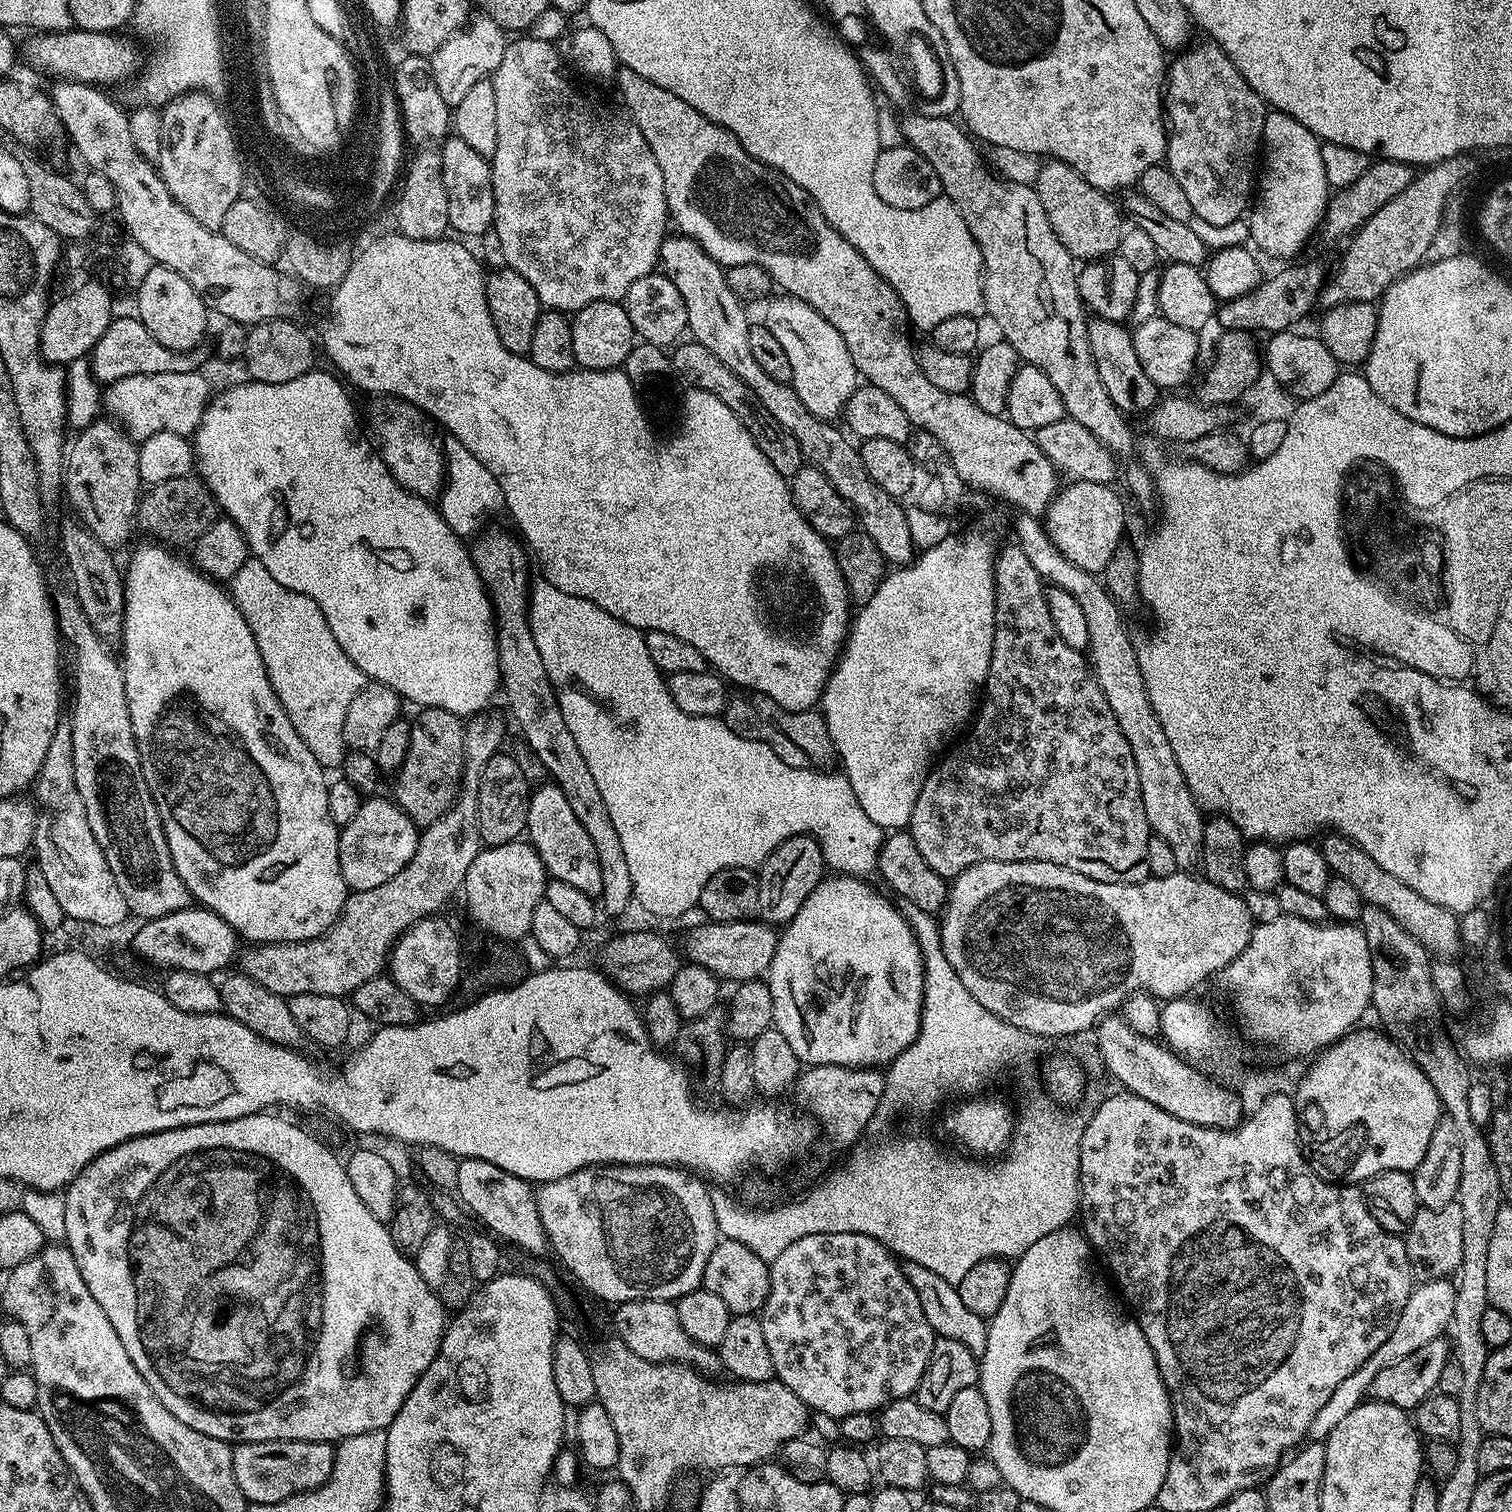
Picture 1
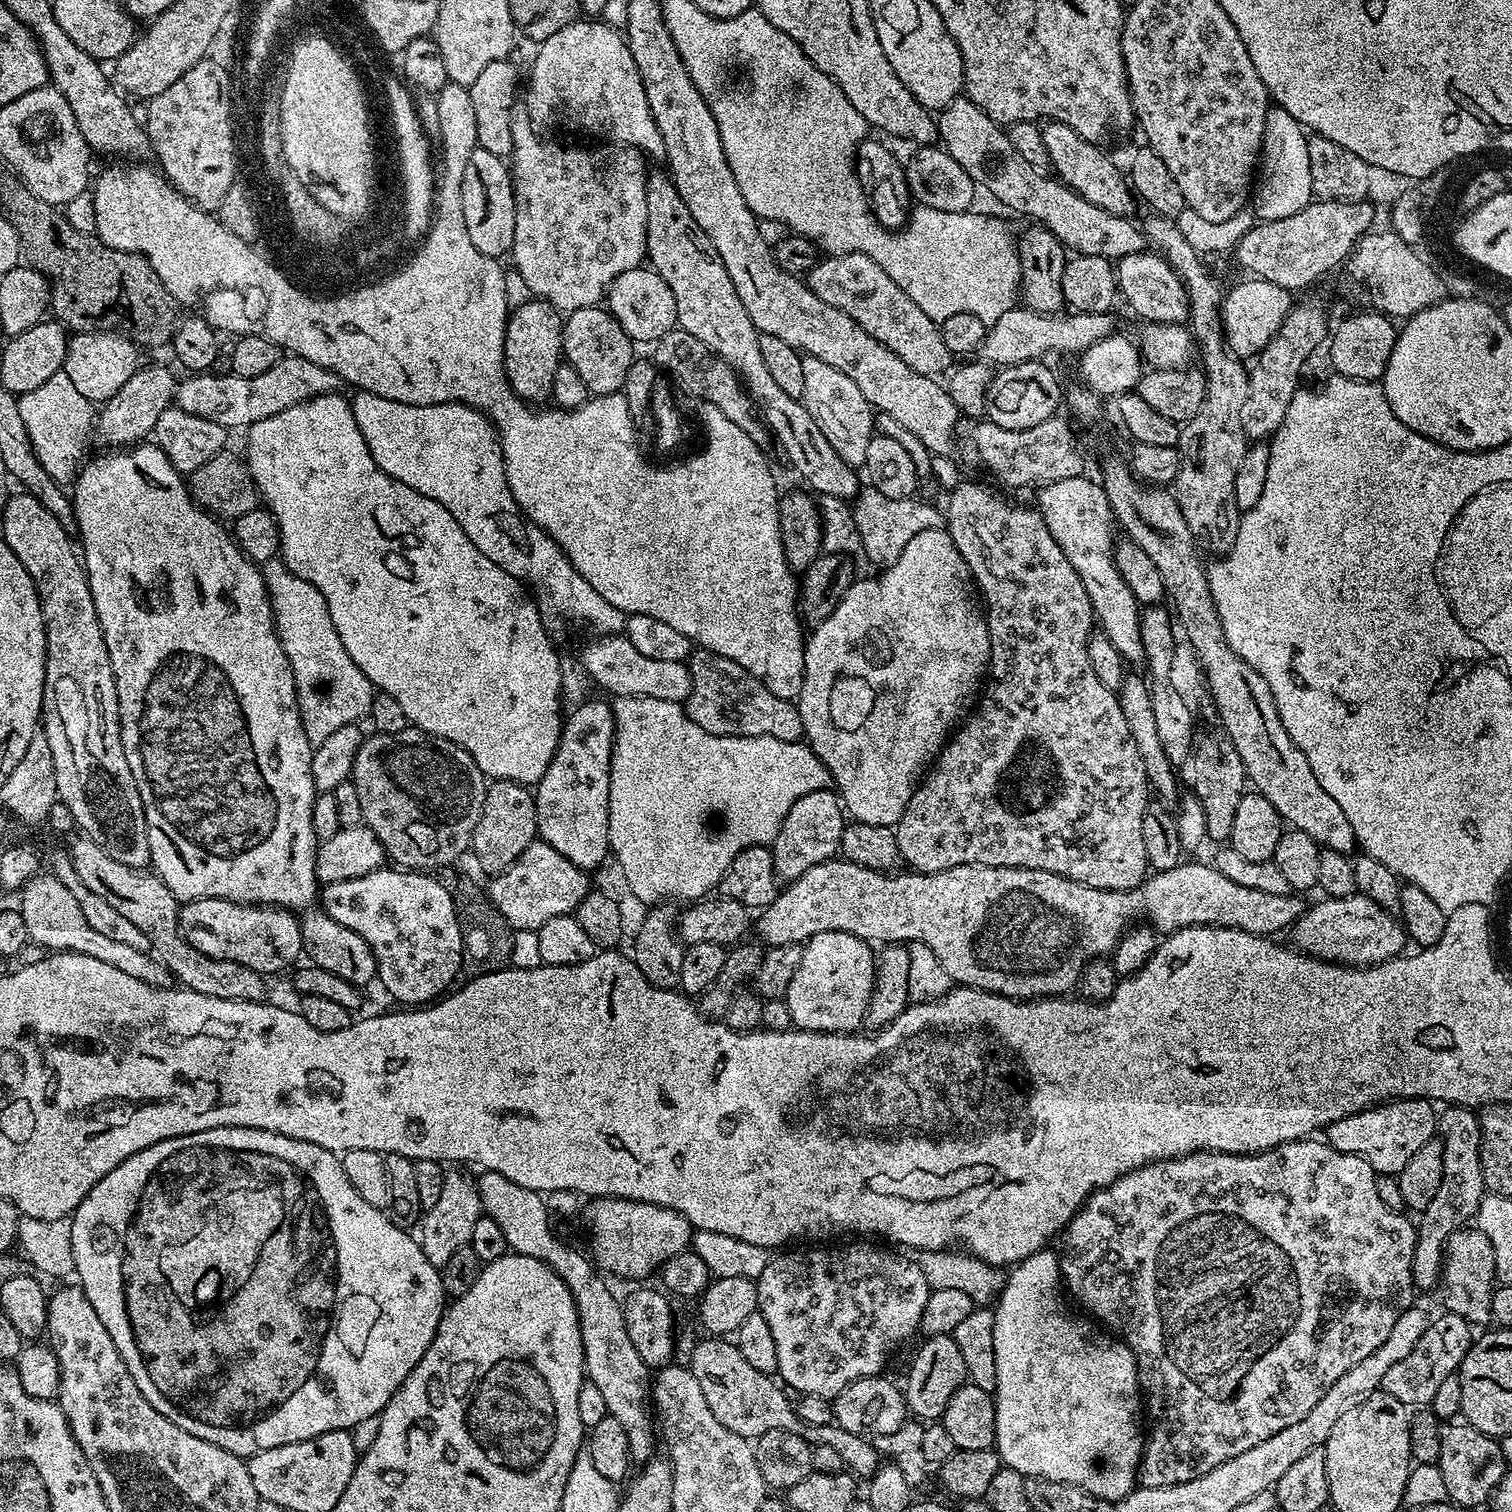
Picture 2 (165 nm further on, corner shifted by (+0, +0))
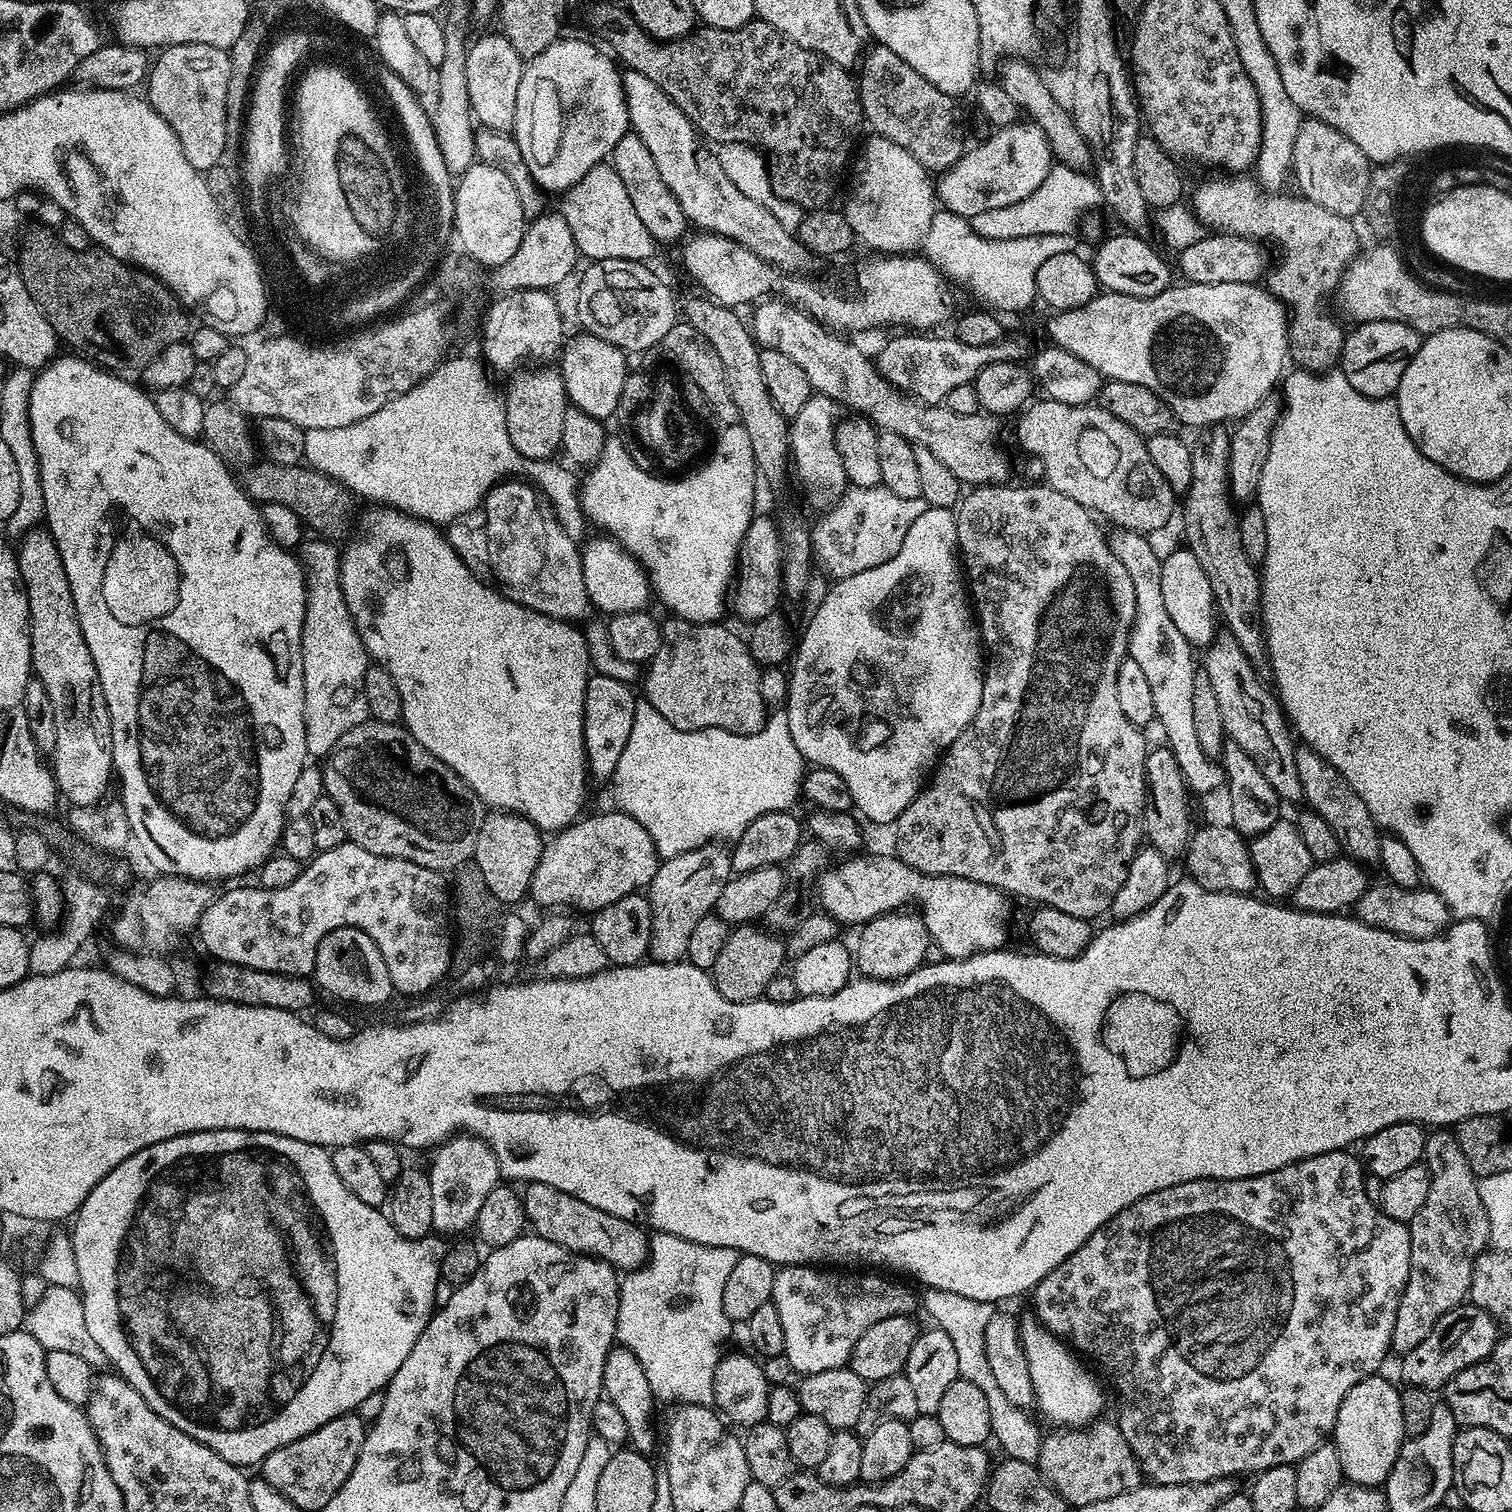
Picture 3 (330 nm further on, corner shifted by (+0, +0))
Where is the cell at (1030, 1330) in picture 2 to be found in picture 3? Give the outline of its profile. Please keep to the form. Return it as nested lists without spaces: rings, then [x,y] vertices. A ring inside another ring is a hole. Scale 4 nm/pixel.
[[[1021,1319],[1019,1326],[1020,1345],[1026,1354],[1026,1366],[1036,1395],[1035,1411],[1040,1411],[1052,1426],[1061,1429],[1078,1428],[1097,1419],[1103,1413],[1100,1411],[1104,1408],[1104,1396],[1096,1385],[1097,1377],[1088,1373],[1089,1365],[1065,1341],[1053,1336],[1039,1320]]]

